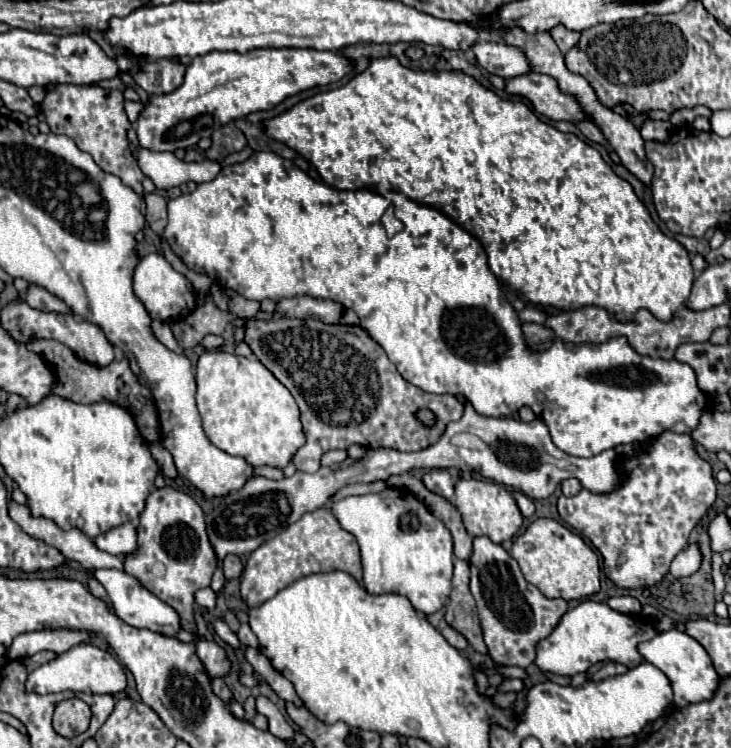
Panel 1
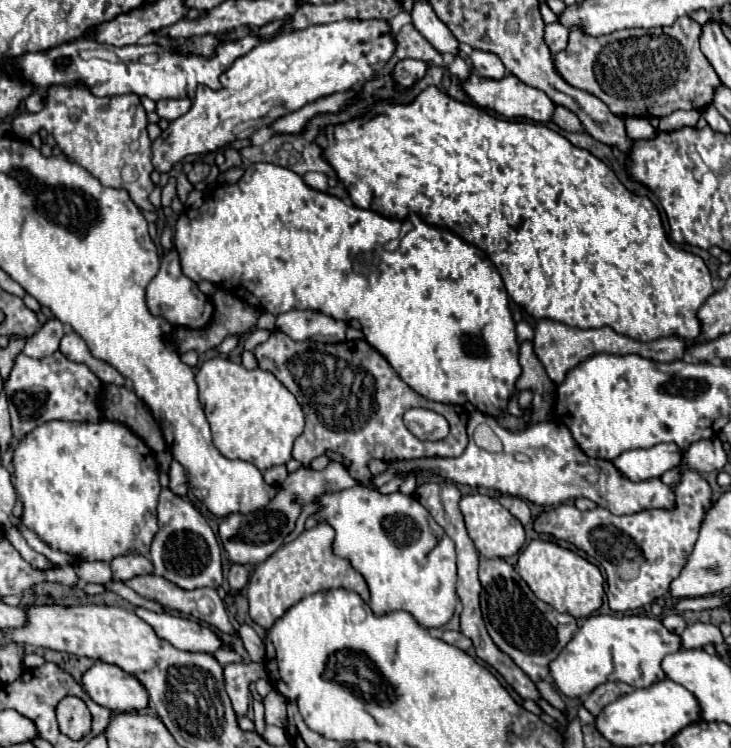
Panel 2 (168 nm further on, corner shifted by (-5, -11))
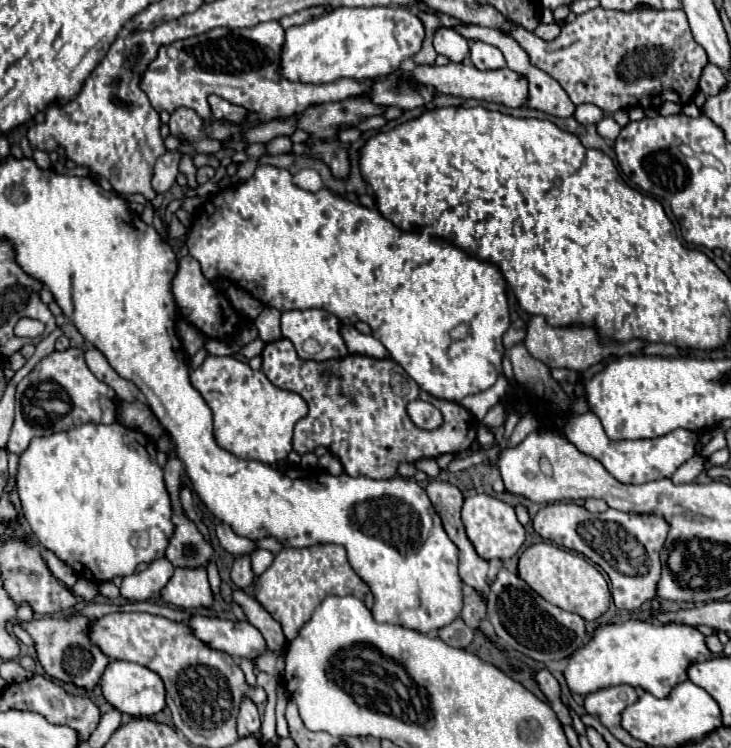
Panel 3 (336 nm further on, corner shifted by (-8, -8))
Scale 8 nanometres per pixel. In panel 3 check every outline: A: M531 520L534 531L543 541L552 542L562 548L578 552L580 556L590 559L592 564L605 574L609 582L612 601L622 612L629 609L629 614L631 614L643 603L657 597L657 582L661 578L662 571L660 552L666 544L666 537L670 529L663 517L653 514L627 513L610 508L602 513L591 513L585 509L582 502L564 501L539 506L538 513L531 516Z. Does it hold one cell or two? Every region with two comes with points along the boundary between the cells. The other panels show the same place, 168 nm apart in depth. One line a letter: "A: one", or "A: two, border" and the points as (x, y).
A: one

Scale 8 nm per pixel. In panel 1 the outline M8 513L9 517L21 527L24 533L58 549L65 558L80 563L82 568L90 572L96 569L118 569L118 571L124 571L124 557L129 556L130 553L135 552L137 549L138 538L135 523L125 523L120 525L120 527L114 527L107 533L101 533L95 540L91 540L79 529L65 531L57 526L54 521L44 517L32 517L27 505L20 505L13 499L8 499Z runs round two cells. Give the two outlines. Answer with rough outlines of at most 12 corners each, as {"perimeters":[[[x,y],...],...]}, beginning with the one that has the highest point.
{"perimeters":[[[8,499],[9,517],[24,533],[65,558],[96,569],[124,571],[124,557],[100,551],[79,529],[32,517]],[[135,523],[101,533],[94,542],[110,555],[129,556],[138,544]]]}

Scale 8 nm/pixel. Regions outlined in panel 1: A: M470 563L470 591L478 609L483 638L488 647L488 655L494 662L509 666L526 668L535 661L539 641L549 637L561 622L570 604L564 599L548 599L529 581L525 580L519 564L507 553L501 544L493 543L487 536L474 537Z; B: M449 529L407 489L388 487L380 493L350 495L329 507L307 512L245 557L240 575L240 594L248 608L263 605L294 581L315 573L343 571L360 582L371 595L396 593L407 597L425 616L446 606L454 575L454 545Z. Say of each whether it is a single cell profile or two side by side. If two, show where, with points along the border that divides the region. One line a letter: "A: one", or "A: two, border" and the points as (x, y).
A: one
B: two, border (330, 508), (331, 513), (340, 526), (354, 538), (358, 545), (361, 582)

